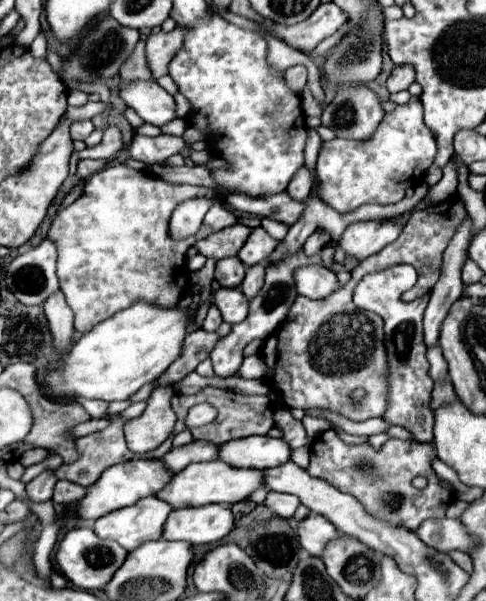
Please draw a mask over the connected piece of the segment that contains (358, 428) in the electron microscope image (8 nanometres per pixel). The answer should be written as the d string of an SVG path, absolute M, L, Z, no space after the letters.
M334 415L330 419L330 423L350 435L376 435L376 433L384 433L390 424L383 418L376 417L368 419L368 421L362 421L362 423L356 423L356 421L350 421L350 419L340 419L340 415Z

